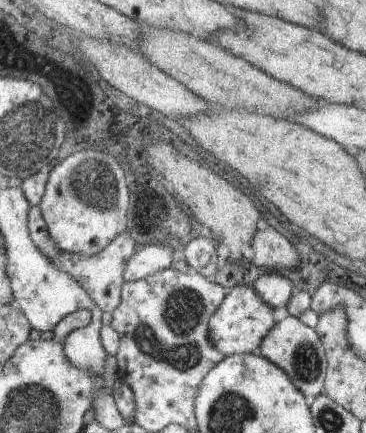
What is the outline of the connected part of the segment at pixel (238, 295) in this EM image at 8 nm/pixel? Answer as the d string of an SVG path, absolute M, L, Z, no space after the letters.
M239 282L226 294L226 299L211 317L210 338L226 357L239 353L258 353L262 341L276 325L273 309L271 305L263 301L254 286Z

